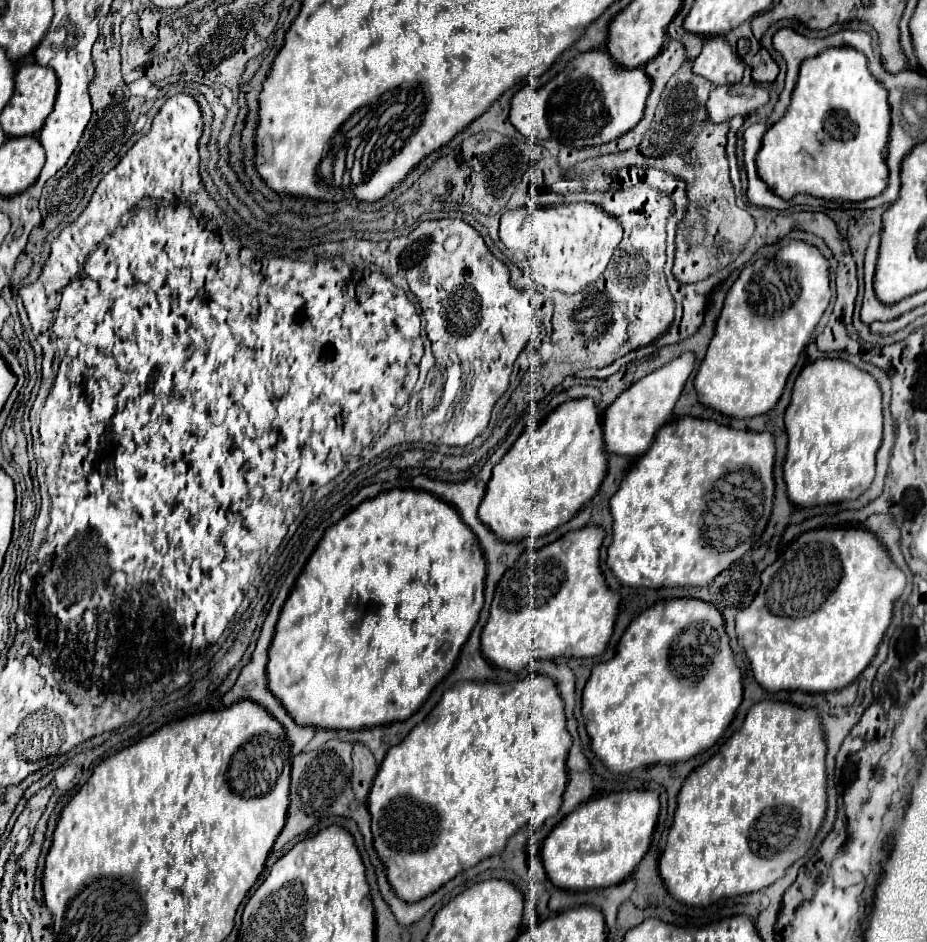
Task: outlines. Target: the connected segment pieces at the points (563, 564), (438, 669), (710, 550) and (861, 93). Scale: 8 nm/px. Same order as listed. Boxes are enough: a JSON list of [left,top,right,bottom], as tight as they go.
[[482,526,620,672],[268,490,486,730],[606,416,774,588],[756,48,890,202]]

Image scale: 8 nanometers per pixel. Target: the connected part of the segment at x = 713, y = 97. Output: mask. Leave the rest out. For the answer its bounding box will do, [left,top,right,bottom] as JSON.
[708,84,770,122]

